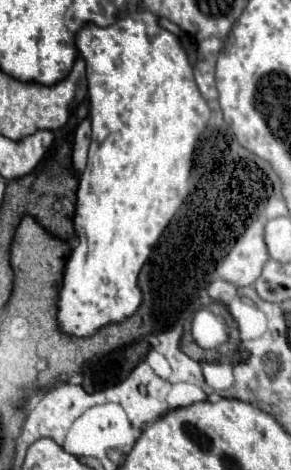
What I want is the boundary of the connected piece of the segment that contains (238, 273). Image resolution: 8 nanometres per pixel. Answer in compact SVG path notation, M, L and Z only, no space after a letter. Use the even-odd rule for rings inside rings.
M257 219L235 241L233 249L221 259L217 265L217 275L237 287L253 285L261 275L267 259L269 255L263 241L263 223Z

